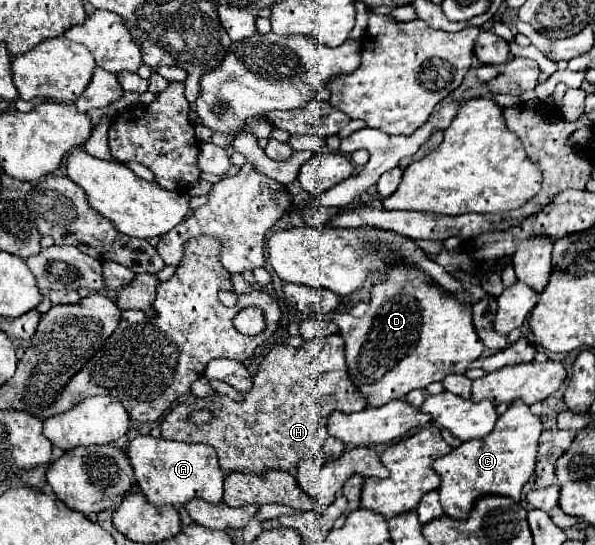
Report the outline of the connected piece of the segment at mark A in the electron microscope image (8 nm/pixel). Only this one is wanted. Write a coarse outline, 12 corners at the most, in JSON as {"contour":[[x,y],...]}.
{"contour":[[138,435],[128,459],[154,507],[222,501],[210,445]]}

